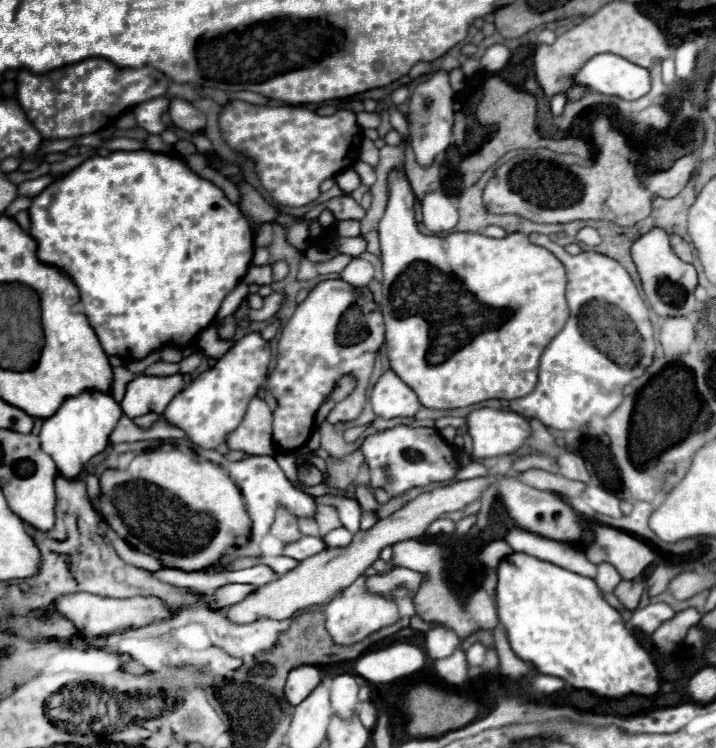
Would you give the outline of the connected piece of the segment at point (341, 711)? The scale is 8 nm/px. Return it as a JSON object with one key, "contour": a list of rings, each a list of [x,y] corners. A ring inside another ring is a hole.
{"contour":[[[338,674],[330,684],[330,700],[332,708],[338,716],[348,718],[358,708],[358,684],[352,674]]]}

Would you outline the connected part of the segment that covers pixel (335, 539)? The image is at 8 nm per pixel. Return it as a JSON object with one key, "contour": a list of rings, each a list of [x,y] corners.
{"contour":[[[344,526],[334,528],[334,530],[330,530],[330,532],[324,536],[324,542],[326,542],[326,546],[328,546],[328,548],[346,546],[350,540],[352,540],[352,532],[348,532]]]}

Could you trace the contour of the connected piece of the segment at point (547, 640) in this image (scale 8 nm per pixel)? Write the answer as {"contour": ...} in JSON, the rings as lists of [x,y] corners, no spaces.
{"contour":[[[512,552],[498,564],[496,584],[496,608],[498,620],[506,630],[512,650],[526,662],[534,664],[540,674],[564,678],[568,684],[580,690],[590,690],[598,696],[622,698],[626,694],[656,694],[658,672],[648,652],[636,642],[622,622],[618,610],[614,610],[600,594],[592,578],[580,576],[552,562],[538,560],[524,552]]]}

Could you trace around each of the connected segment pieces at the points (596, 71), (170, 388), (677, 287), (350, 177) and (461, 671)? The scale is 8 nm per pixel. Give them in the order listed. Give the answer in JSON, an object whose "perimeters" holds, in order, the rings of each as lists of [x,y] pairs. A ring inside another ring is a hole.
{"perimeters":[[[[598,54],[590,58],[572,80],[588,92],[618,96],[622,100],[638,100],[650,90],[648,70],[616,54]]],[[[140,374],[128,382],[126,394],[120,402],[122,412],[128,418],[142,416],[146,412],[162,414],[168,402],[184,388],[182,374],[172,376],[146,376]]],[[[652,228],[638,240],[634,240],[630,248],[632,260],[638,268],[638,276],[642,282],[642,290],[658,316],[686,316],[696,310],[694,288],[698,284],[694,266],[682,262],[670,246],[670,234],[664,228]]],[[[347,168],[335,176],[336,183],[343,194],[351,194],[361,184],[360,178],[350,170],[353,169]]],[[[456,650],[452,656],[444,660],[436,660],[434,668],[438,674],[446,678],[448,684],[462,686],[466,682],[466,654],[462,650]]]]}

